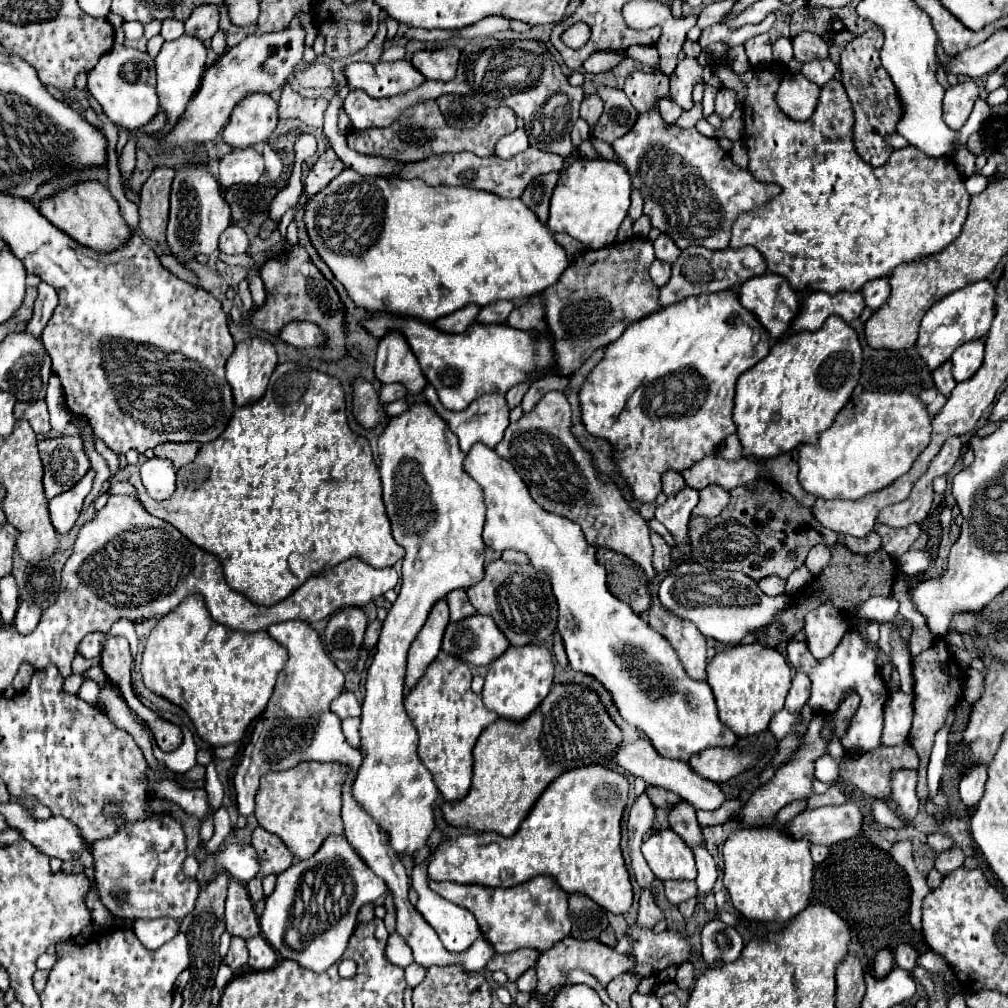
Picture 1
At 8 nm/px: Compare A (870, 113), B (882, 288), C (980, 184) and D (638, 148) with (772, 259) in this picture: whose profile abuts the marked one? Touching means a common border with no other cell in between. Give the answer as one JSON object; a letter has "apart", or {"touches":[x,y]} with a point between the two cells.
{"A":{"touches":[852,131]},"B":{"touches":[873,279]},"C":{"touches":[966,187]},"D":{"touches":[754,207]}}

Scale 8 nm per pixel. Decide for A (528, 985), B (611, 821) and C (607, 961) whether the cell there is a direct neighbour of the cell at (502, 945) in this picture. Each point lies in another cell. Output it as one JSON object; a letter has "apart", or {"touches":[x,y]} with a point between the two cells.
{"A":"apart","B":{"touches":[504,887]},"C":{"touches":[556,943]}}

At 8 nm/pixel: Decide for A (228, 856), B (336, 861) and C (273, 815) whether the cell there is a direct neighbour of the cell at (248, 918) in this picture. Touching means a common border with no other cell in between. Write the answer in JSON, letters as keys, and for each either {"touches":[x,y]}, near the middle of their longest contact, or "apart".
{"A":{"touches":[239,881]},"B":{"touches":[259,925]},"C":"apart"}

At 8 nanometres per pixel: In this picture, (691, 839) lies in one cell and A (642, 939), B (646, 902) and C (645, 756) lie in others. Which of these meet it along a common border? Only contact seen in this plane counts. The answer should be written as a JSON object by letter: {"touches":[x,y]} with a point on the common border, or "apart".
{"A":"apart","B":"apart","C":{"touches":[689,803]}}

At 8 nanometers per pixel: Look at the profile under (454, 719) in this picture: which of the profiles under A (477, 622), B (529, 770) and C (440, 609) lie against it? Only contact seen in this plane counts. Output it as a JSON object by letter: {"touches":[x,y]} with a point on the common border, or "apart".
{"A":{"touches":[456,657]},"B":{"touches":[472,763]},"C":{"touches":[424,673]}}

